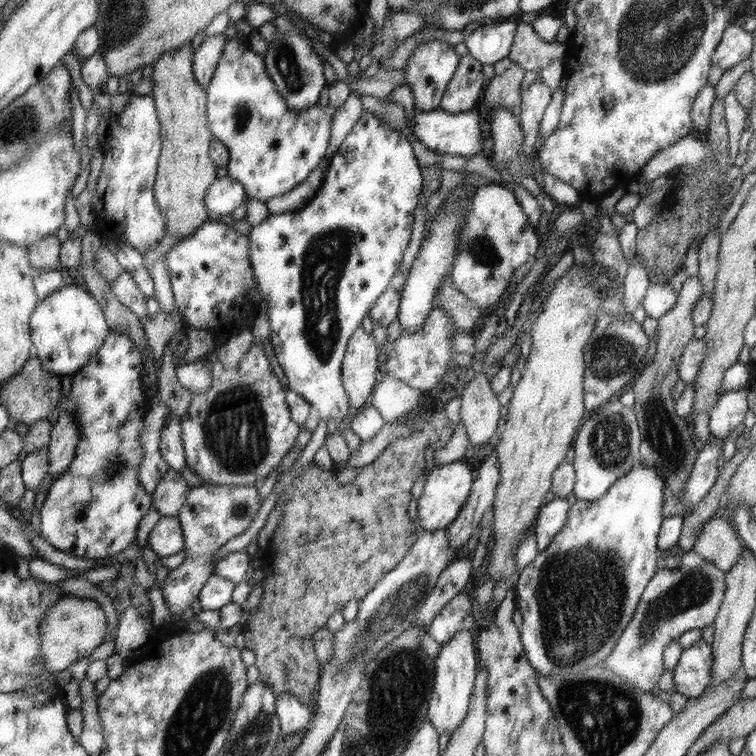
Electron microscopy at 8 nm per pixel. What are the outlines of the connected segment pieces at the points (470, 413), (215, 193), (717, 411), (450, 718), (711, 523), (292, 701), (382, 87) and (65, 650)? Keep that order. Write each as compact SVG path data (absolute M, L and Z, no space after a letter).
M484 364L483 371L469 381L459 396L462 400L460 423L466 428L472 447L480 447L490 442L502 418L502 406L486 375L488 367Z
M226 175L211 185L207 192L206 206L213 217L234 213L234 210L247 201L244 186L232 175Z
M746 388L730 390L720 396L719 402L709 412L711 436L724 440L738 424L742 424L749 409L748 400L749 393Z
M470 629L458 631L454 637L446 641L435 660L436 677L432 699L427 709L427 719L437 729L439 736L444 731L453 734L466 721L471 705L470 694L474 694L475 679L479 675L478 656L474 648L474 638Z
M715 515L698 532L693 550L727 573L738 562L745 548L738 535L728 517L716 518Z
M290 694L279 696L275 712L282 725L284 735L293 735L308 729L311 726L310 714L312 709Z
M403 69L380 70L372 77L359 77L349 84L352 93L364 96L374 96L384 99L390 96L390 92L397 86L402 86L406 81L406 72Z
M68 594L64 598L56 599L52 607L44 615L42 642L44 664L50 673L60 673L69 669L70 665L80 657L91 654L94 648L106 640L108 626L106 615L100 604L94 599L86 599Z

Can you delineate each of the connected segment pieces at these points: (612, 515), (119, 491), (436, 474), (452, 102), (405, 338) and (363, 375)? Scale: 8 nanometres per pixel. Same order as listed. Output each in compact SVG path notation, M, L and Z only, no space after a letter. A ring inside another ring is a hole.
M635 465L614 482L602 498L596 501L577 499L568 511L564 528L530 565L519 571L518 582L513 588L523 620L518 631L526 657L537 674L574 676L603 663L615 650L615 644L631 622L632 614L638 610L636 606L639 606L646 584L655 576L656 562L660 558L656 536L661 531L664 490L666 480L658 468Z
M113 331L107 337L106 342L100 347L98 354L94 359L91 359L82 370L71 376L71 390L65 401L62 403L64 411L72 411L76 413L76 423L80 425L80 442L76 447L76 454L74 460L68 466L68 469L56 480L48 489L45 495L39 499L40 501L40 532L41 535L48 541L54 548L62 550L66 554L72 554L78 558L108 558L122 552L122 548L128 548L134 540L136 540L136 531L138 531L138 523L140 519L148 513L148 509L152 507L152 495L147 489L142 488L140 480L138 480L137 469L142 461L142 444L140 444L140 429L142 429L142 421L146 415L146 408L138 408L138 406L148 406L146 404L146 392L142 388L142 355L139 346L131 340L130 337L122 333L114 333Z
M462 460L442 465L446 466L434 468L430 470L430 476L426 476L424 494L418 499L417 505L420 518L419 531L439 531L450 527L463 510L468 494L471 494L470 486L474 486L474 468L468 466L468 462Z
M470 54L460 57L455 76L448 83L447 92L443 96L442 108L446 112L466 112L478 106L484 83L488 81L482 73L482 67L483 64Z
M435 304L426 324L423 324L419 332L405 332L401 329L400 337L394 340L390 348L390 354L384 364L384 373L400 379L420 392L434 388L442 379L448 364L453 364L451 340L453 340L455 330L450 314Z
M362 326L350 339L346 358L343 359L343 386L350 397L352 410L358 410L366 404L368 396L374 394L374 376L378 368L378 346L372 335Z

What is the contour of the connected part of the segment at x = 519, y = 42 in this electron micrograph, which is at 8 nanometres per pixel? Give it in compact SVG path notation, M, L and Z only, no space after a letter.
M519 21L509 58L523 69L540 74L554 59L564 58L567 47L567 42L544 42L532 25Z

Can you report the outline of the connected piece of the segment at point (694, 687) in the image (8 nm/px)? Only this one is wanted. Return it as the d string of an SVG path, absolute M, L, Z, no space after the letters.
M704 639L683 649L678 665L673 669L673 691L692 700L704 695L711 685L714 662L711 644Z

